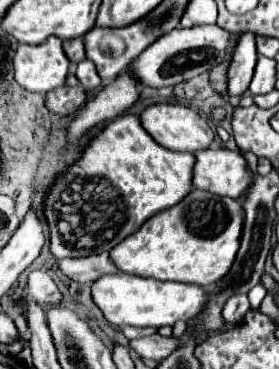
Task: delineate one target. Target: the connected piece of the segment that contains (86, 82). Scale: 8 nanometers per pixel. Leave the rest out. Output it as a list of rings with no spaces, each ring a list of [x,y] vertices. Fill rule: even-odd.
[[[82,61],[82,63],[78,63],[78,67],[76,67],[76,77],[78,77],[78,81],[82,83],[82,87],[86,89],[86,91],[90,91],[90,89],[96,89],[98,85],[100,85],[100,77],[98,77],[98,73],[96,73],[96,67],[94,67],[94,63],[92,61]]]

